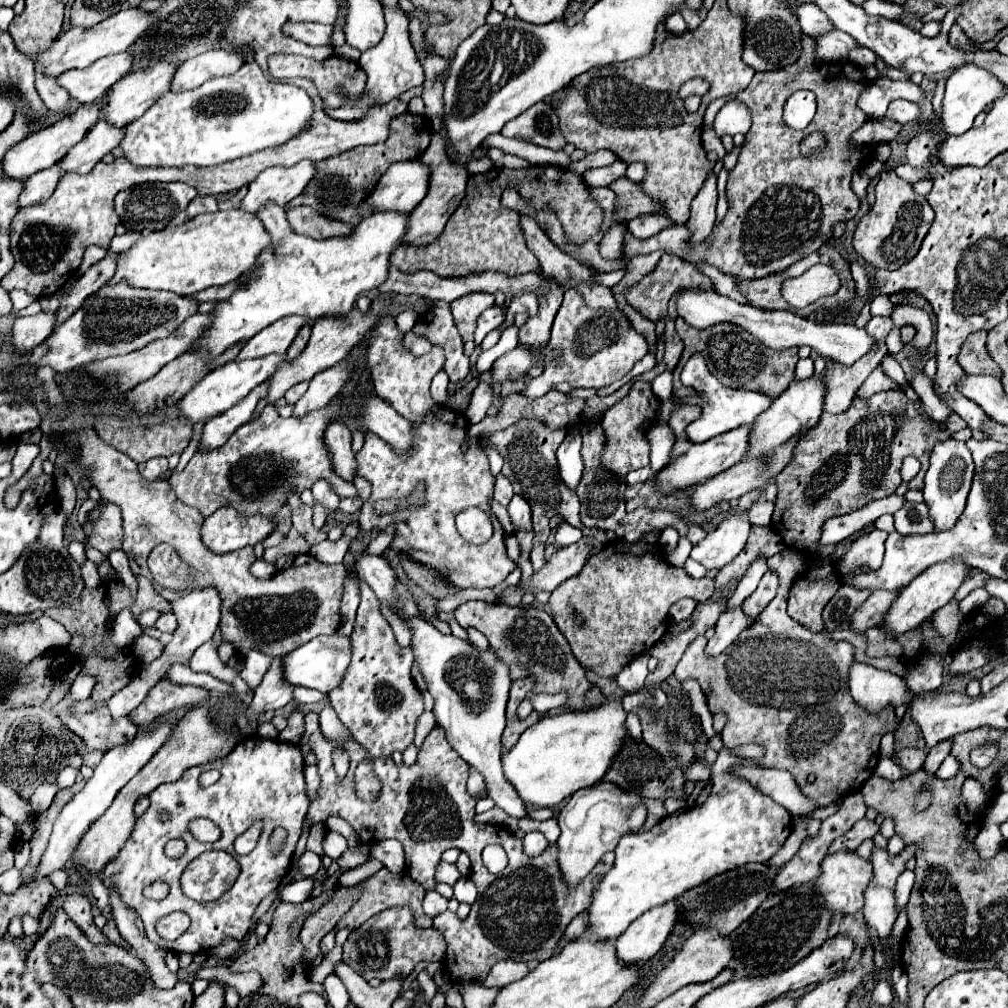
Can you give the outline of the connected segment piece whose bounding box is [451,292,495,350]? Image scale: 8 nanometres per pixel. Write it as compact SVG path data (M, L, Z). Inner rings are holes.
M471 292L471 294L461 296L459 300L451 302L453 320L455 320L455 324L463 336L465 348L467 346L469 346L469 350L475 348L475 344L473 344L475 322L479 318L479 314L493 304L495 304L495 298L493 298L493 294L487 294L487 292Z

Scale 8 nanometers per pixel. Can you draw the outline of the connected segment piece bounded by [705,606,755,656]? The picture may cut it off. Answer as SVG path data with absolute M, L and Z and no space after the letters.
M741 606L737 608L731 608L731 610L725 610L721 612L719 620L717 620L717 626L715 626L715 636L709 640L707 648L705 648L705 654L707 656L717 656L721 654L729 644L733 644L733 640L753 624L755 620L751 620L743 610Z

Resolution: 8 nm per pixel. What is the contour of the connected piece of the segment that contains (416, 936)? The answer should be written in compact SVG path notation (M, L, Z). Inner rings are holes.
M387 908L371 916L361 928L355 928L343 944L343 960L365 980L389 980L393 976L409 976L417 962L435 960L445 956L445 938L435 928L417 928L411 908Z

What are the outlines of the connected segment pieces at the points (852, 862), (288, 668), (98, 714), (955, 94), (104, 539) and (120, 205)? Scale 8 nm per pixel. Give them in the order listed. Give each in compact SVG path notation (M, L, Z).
M837 852L821 862L821 876L813 880L813 888L825 900L825 908L835 914L851 914L863 908L863 892L873 878L873 866L855 852Z
M317 636L309 640L307 644L295 648L287 656L283 656L283 676L285 682L291 686L305 686L319 690L323 694L331 692L345 674L345 668L349 666L349 638L345 636Z
M101 706L91 714L69 712L65 718L65 726L73 730L77 736L81 736L89 748L101 750L101 752L127 744L135 737L138 730L130 721L126 721L126 726L124 721L113 721L105 706Z
M967 64L965 68L953 70L953 74L949 76L947 86L945 86L945 98L943 98L941 114L939 114L941 134L943 136L965 134L973 126L975 116L979 112L983 112L989 104L993 104L993 100L997 100L997 96L1001 96L1003 90L1005 90L1005 84L1001 84L995 76L991 76L983 68L975 68L973 64Z
M85 500L77 512L77 518L87 534L87 544L109 554L113 548L121 548L123 520L121 510L113 502Z
M155 182L155 184L141 184L137 188L129 188L125 192L119 192L115 198L115 210L121 218L121 224L127 230L145 230L145 228L153 228L153 230L161 230L165 228L181 210L187 208L187 204L197 196L199 192L193 186L187 186L185 182Z

